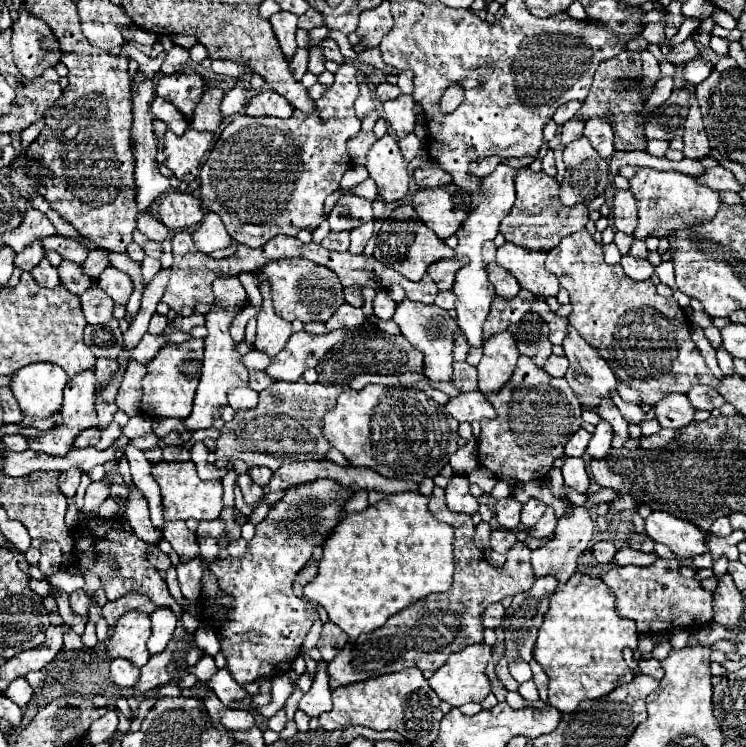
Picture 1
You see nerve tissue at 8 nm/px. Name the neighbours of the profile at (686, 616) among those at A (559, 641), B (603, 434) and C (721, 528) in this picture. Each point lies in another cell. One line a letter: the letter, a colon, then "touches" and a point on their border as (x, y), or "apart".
A: touches (615, 605)
B: apart
C: apart

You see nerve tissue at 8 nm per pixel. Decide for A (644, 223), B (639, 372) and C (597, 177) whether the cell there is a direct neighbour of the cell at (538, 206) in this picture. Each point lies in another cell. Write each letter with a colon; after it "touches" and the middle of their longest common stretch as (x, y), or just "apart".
A: apart
B: touches (566, 236)
C: touches (564, 204)

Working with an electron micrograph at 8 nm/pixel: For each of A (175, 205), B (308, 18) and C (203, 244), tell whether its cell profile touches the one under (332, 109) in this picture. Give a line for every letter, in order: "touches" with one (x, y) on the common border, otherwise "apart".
A: touches (201, 201)
B: apart
C: touches (221, 222)

